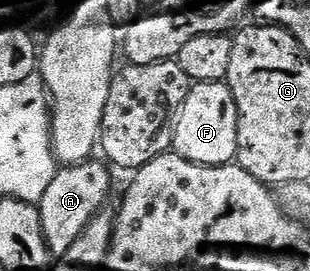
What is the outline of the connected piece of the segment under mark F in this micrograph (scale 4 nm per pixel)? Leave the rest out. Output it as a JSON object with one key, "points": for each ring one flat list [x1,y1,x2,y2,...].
{"points":[[227,83,193,86,182,110,176,115,176,129,172,139,175,155,195,164,216,168,219,164,231,164,235,161,237,142,238,110]]}

